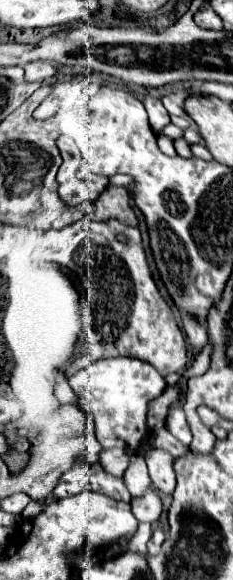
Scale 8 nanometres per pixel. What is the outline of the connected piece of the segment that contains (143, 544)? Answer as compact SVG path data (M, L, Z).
M141 524L141 526L137 528L137 534L135 534L133 540L131 540L131 546L129 546L127 550L139 552L139 554L147 554L147 542L149 542L149 536L151 536L151 526Z

